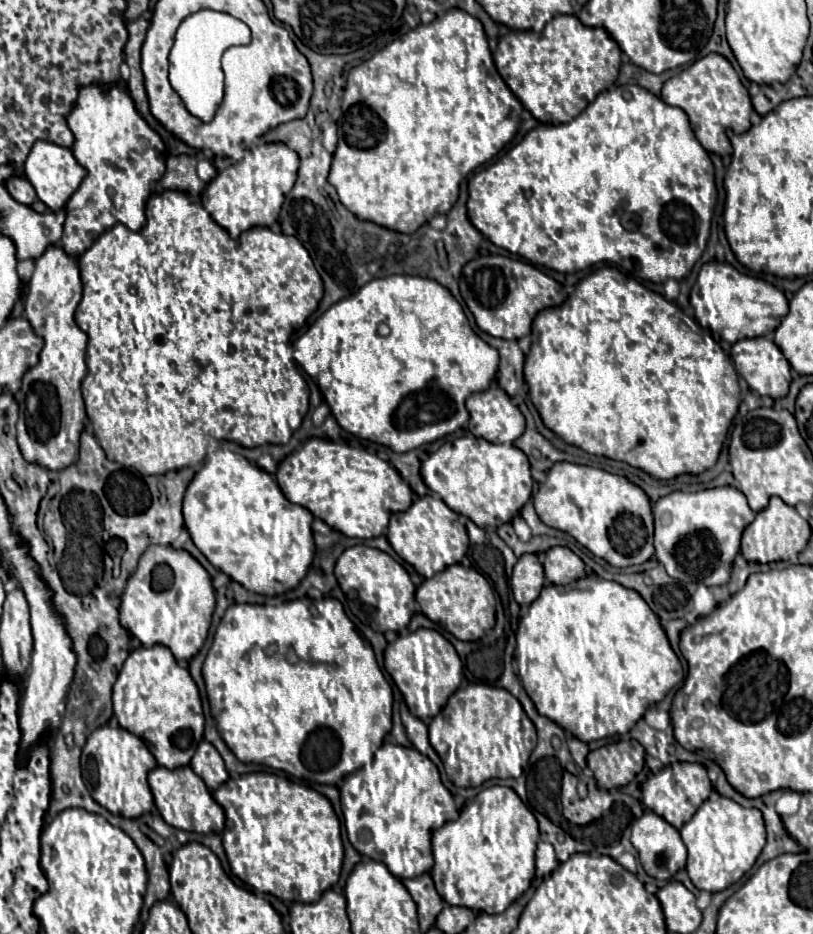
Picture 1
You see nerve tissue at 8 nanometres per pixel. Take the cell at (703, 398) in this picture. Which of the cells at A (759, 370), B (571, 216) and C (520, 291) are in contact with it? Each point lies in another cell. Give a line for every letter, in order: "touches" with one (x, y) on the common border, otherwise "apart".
A: touches (733, 365)
B: touches (622, 270)
C: touches (543, 309)

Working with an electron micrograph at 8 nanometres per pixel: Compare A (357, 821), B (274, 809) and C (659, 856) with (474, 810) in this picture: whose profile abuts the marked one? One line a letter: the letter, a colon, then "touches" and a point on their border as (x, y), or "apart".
A: touches (431, 837)
B: apart
C: apart

